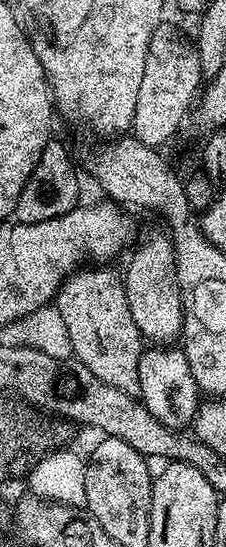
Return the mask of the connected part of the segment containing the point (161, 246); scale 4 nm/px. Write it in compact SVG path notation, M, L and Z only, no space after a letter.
M164 234L154 235L138 247L124 271L124 286L128 297L128 309L132 309L132 321L140 329L143 340L154 345L170 345L183 334L183 303L181 287L177 279L177 261L171 240Z

